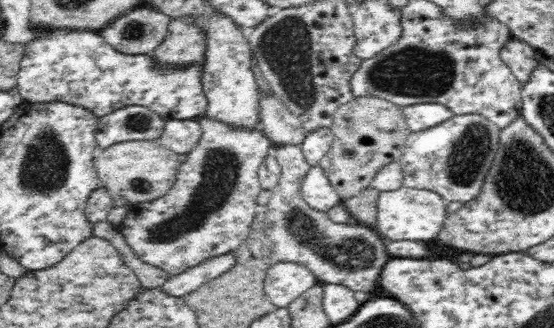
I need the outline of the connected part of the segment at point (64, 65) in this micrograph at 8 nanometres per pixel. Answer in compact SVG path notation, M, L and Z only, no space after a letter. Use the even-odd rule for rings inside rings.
M39 29L38 37L25 44L25 52L20 60L18 74L19 95L22 102L67 103L93 113L97 118L111 114L128 106L147 107L165 119L189 120L206 114L208 98L201 86L202 64L185 70L160 70L153 63L153 57L137 53L121 53L105 42L98 31L78 29Z

